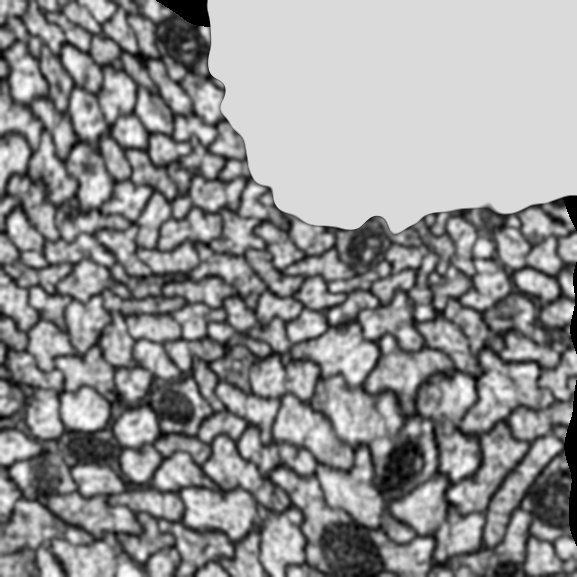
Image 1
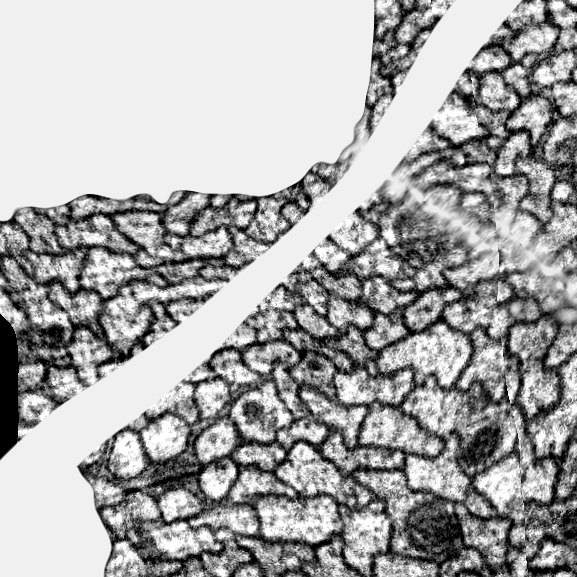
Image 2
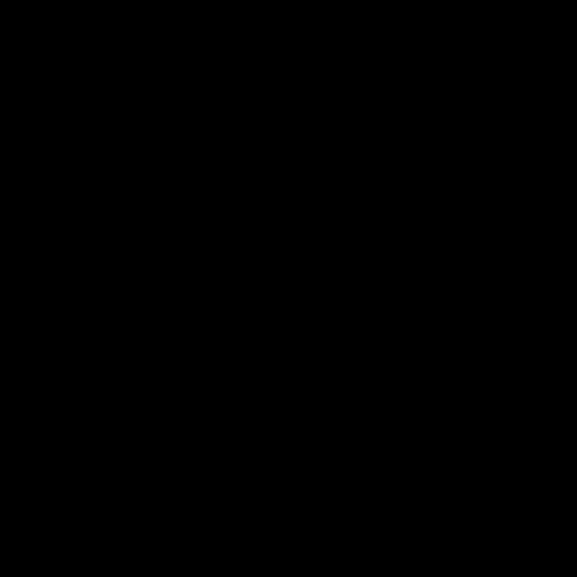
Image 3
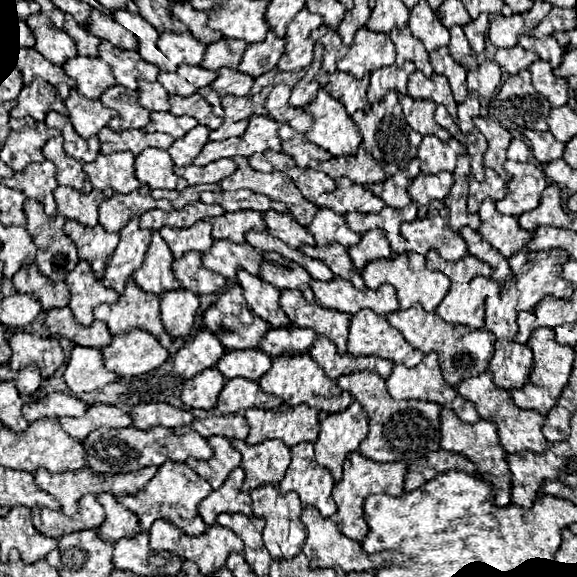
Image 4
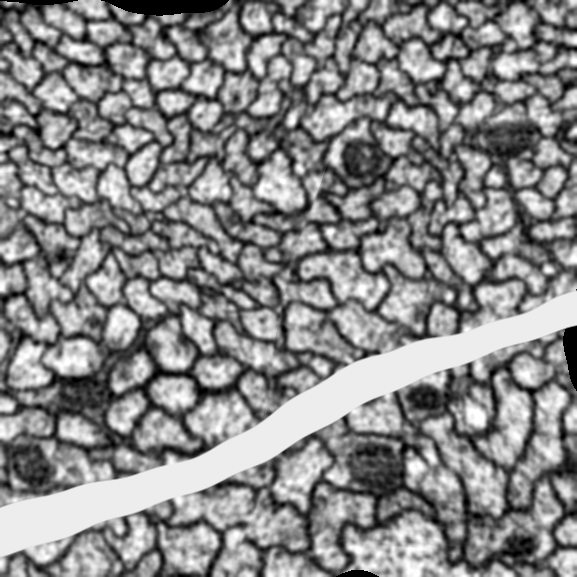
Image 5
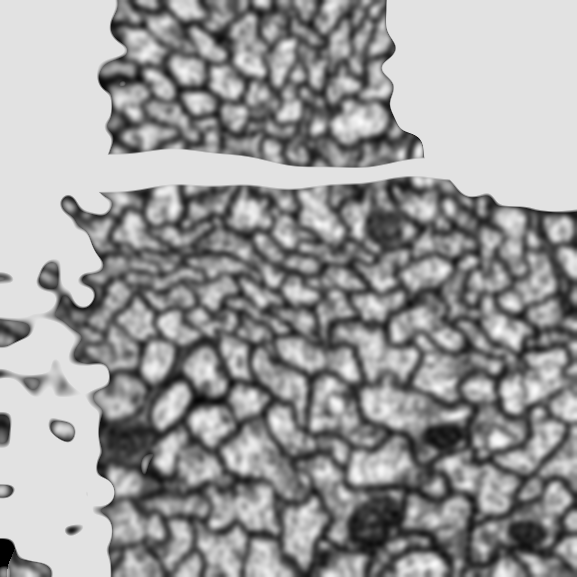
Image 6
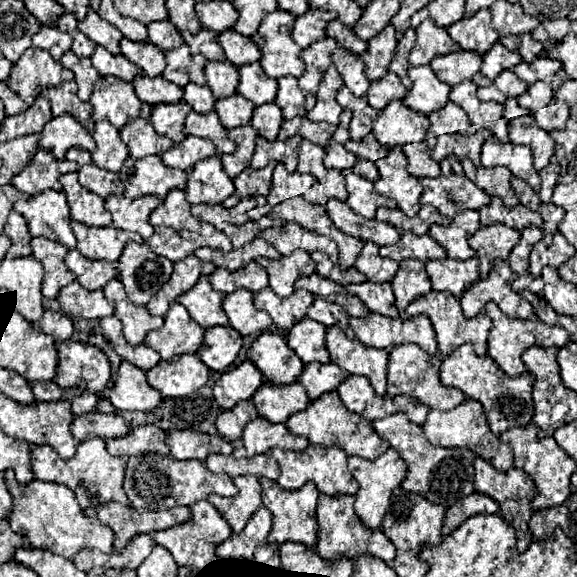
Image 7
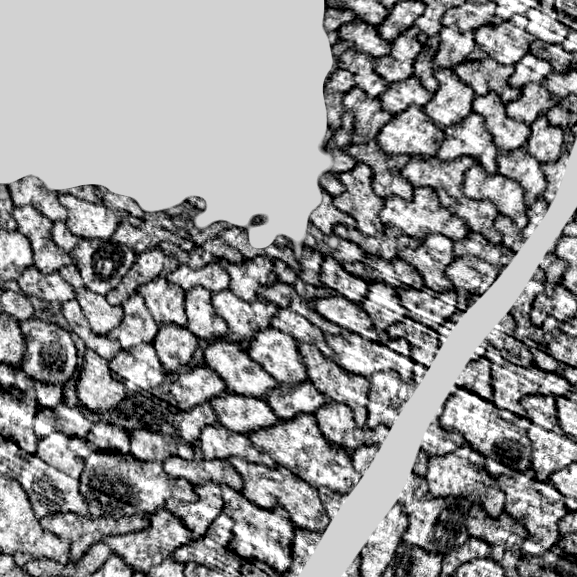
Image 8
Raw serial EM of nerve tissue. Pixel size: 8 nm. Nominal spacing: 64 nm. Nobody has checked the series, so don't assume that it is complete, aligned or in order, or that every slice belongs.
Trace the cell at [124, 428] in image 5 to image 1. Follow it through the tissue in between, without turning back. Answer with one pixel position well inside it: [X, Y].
[138, 464]

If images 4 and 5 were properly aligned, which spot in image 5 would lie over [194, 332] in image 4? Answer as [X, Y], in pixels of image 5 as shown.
[130, 346]

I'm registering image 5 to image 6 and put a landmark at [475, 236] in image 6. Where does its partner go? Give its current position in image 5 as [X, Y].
[442, 175]

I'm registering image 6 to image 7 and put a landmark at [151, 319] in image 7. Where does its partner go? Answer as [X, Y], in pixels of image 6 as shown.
[92, 338]

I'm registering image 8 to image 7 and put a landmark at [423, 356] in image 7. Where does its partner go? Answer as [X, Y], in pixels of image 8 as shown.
[402, 381]

